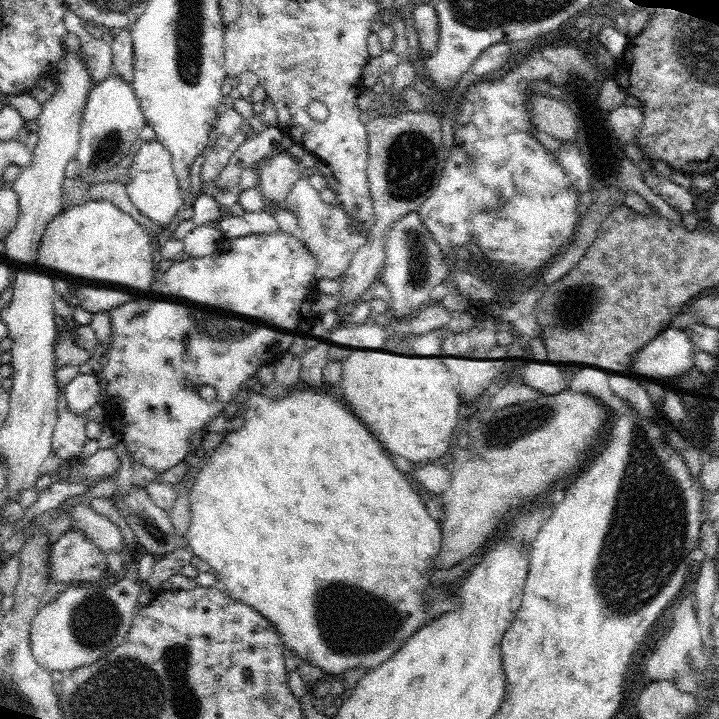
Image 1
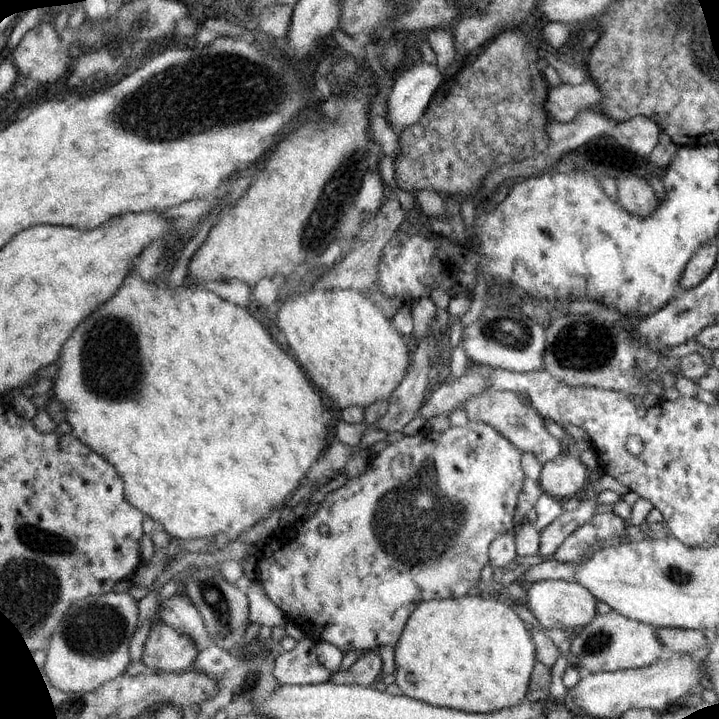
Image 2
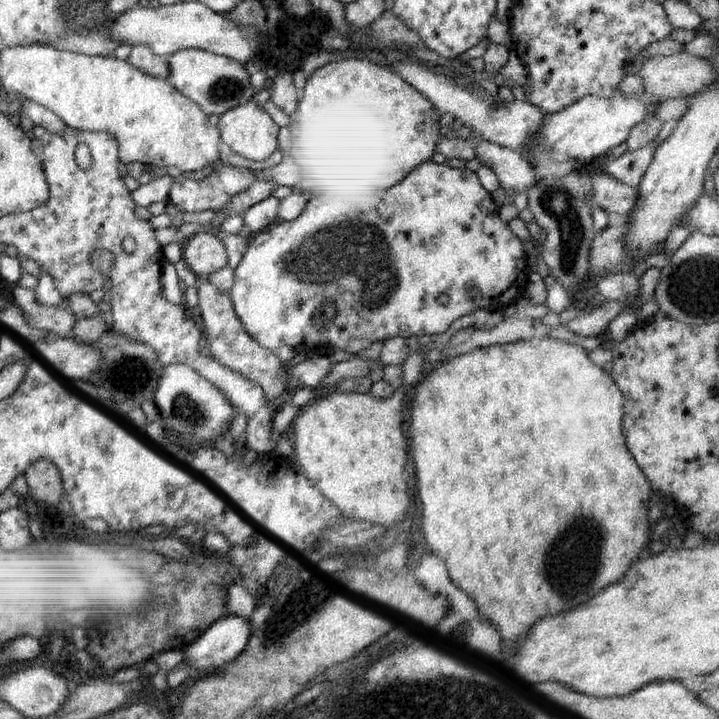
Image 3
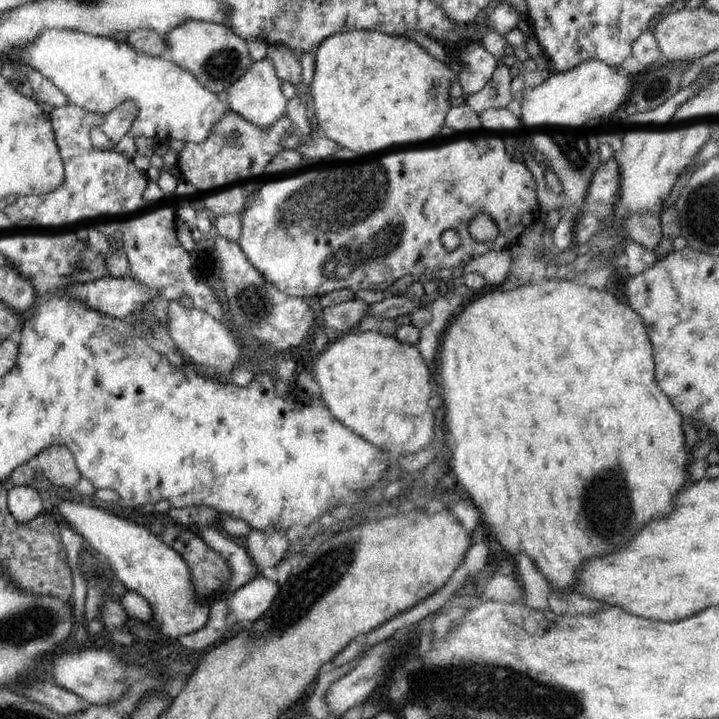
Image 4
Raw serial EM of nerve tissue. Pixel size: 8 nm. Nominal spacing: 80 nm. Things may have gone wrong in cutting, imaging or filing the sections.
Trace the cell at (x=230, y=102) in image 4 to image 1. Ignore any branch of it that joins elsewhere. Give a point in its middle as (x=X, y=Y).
(x=153, y=187)

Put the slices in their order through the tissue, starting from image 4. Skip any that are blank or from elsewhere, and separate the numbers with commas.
4, 3, 2, 1

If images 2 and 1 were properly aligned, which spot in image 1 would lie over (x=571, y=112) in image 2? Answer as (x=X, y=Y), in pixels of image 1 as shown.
(x=642, y=198)

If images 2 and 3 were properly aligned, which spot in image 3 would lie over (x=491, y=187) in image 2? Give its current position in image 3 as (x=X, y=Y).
(x=173, y=532)

